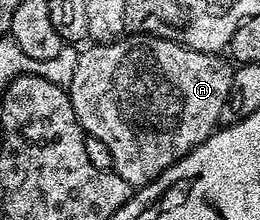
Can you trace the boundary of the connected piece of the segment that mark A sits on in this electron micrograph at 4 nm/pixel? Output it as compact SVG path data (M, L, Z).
M126 35L123 39L92 46L96 47L85 46L83 48L85 51L81 50L76 56L75 63L71 64L72 80L66 83L66 90L68 96L72 99L74 113L78 117L81 127L84 128L87 134L102 139L103 144L110 149L110 154L113 158L111 170L121 175L133 189L139 189L147 183L152 183L163 171L170 169L170 165L174 165L179 159L186 157L194 148L202 145L202 141L209 139L213 131L217 130L220 123L222 105L226 105L226 97L230 93L230 81L234 70L233 64L227 58L225 58L226 60L220 59L224 57L211 51L195 51L186 45L163 39L157 35Z

